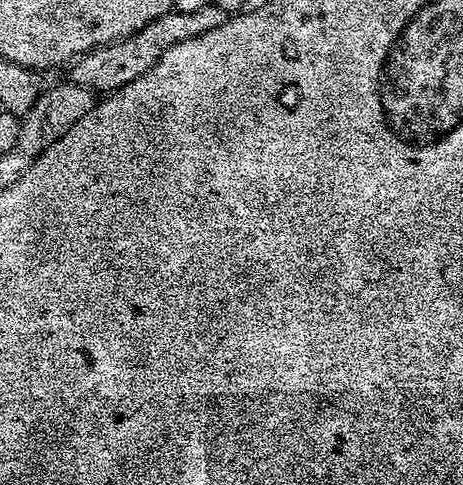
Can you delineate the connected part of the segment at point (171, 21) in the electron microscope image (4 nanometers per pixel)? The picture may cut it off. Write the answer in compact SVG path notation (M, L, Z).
M208 3L202 10L177 12L175 10L154 18L142 30L132 36L126 36L115 44L103 44L100 48L91 48L71 65L71 83L81 84L83 88L91 88L100 94L115 92L126 86L126 82L134 82L146 72L149 66L158 59L170 46L178 46L178 42L186 42L186 38L198 38L198 34L206 34L206 30L214 30L222 26L229 18L229 12L218 10L218 6Z

